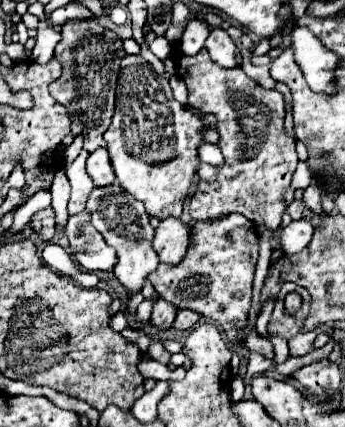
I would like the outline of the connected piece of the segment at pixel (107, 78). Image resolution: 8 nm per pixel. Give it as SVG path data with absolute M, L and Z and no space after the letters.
M94 19L68 21L62 27L62 41L56 45L54 53L54 57L62 63L62 77L50 85L50 95L72 113L72 133L84 135L84 149L88 153L96 147L106 147L102 135L114 115L116 79L124 55L122 39L114 31L100 27Z

